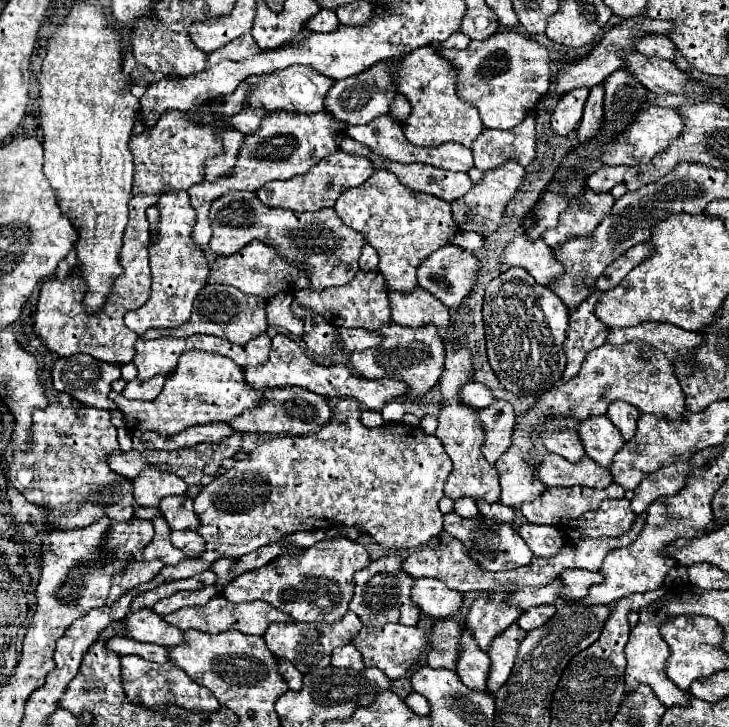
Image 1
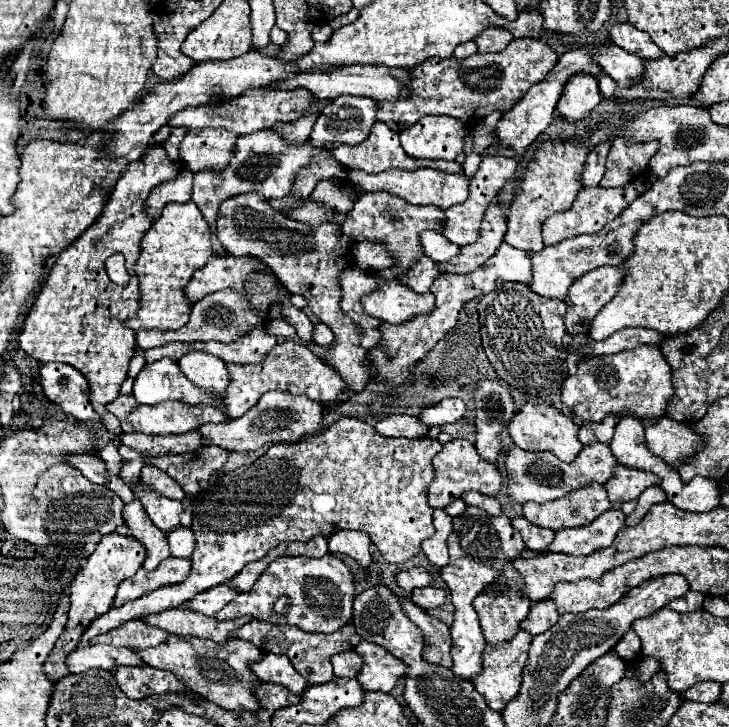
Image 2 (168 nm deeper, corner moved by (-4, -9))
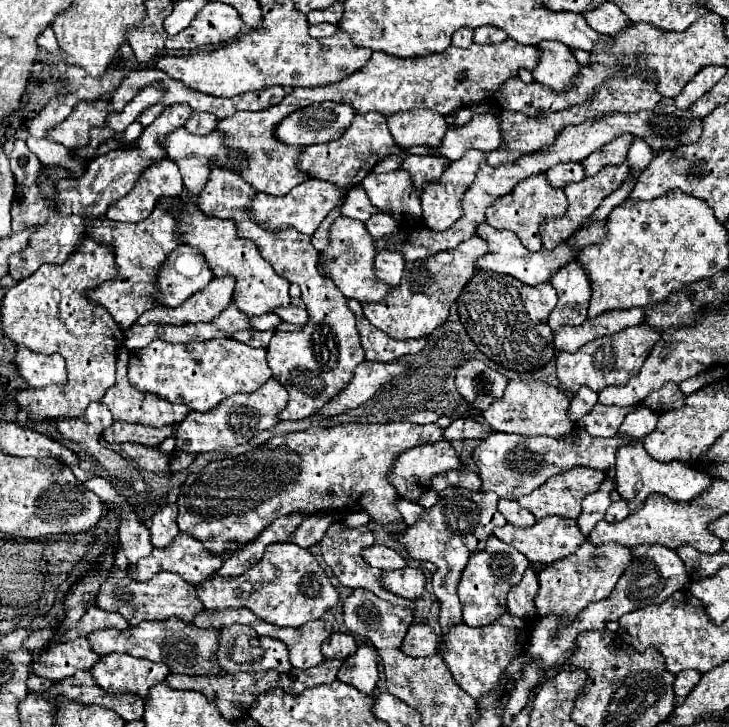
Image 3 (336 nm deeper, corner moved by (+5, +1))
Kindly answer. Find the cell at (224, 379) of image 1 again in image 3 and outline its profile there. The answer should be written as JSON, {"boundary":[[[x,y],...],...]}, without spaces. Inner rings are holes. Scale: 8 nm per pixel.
{"boundary":[[[121,348],[119,356],[117,356],[117,382],[105,392],[103,396],[103,404],[111,410],[113,420],[117,422],[137,422],[137,424],[145,424],[145,426],[167,426],[167,424],[179,424],[187,414],[189,408],[183,404],[171,404],[155,394],[145,394],[139,392],[135,388],[131,388],[129,378],[127,378],[127,360],[129,360],[129,350]]]}

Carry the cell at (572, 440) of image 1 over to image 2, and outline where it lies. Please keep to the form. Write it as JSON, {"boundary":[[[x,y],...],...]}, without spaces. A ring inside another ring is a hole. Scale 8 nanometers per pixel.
{"boundary":[[[550,404],[520,406],[516,416],[508,422],[508,434],[516,446],[530,450],[530,452],[550,450],[564,462],[572,462],[576,458],[576,454],[580,454],[580,450],[582,450],[582,442],[578,440],[578,426],[574,424],[574,420]]]}

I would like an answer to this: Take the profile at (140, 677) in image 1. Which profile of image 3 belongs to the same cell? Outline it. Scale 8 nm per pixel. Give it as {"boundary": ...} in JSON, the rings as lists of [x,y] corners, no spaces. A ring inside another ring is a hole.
{"boundary":[[[107,654],[91,668],[91,674],[107,692],[131,692],[147,698],[149,688],[163,682],[169,668],[163,662],[151,662],[127,654]]]}

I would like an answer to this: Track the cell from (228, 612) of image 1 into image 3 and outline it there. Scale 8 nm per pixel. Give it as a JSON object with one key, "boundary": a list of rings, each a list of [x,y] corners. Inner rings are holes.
{"boundary":[[[113,568],[109,578],[101,584],[95,604],[109,612],[119,612],[131,626],[137,626],[145,620],[169,620],[171,616],[181,618],[185,624],[193,624],[193,618],[201,612],[201,600],[197,598],[197,588],[185,582],[179,574],[159,572],[147,582],[137,582],[129,578],[127,570]]]}

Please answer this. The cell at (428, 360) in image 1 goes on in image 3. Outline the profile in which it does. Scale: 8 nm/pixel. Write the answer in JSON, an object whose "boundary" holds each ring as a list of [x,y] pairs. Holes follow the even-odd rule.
{"boundary":[[[475,236],[459,244],[451,252],[439,252],[435,256],[429,256],[427,260],[407,262],[401,284],[393,288],[387,300],[383,300],[381,304],[363,304],[365,318],[395,340],[411,340],[427,336],[447,320],[451,304],[457,300],[465,284],[477,274],[475,264],[479,256],[485,254],[487,254],[487,242]]]}

